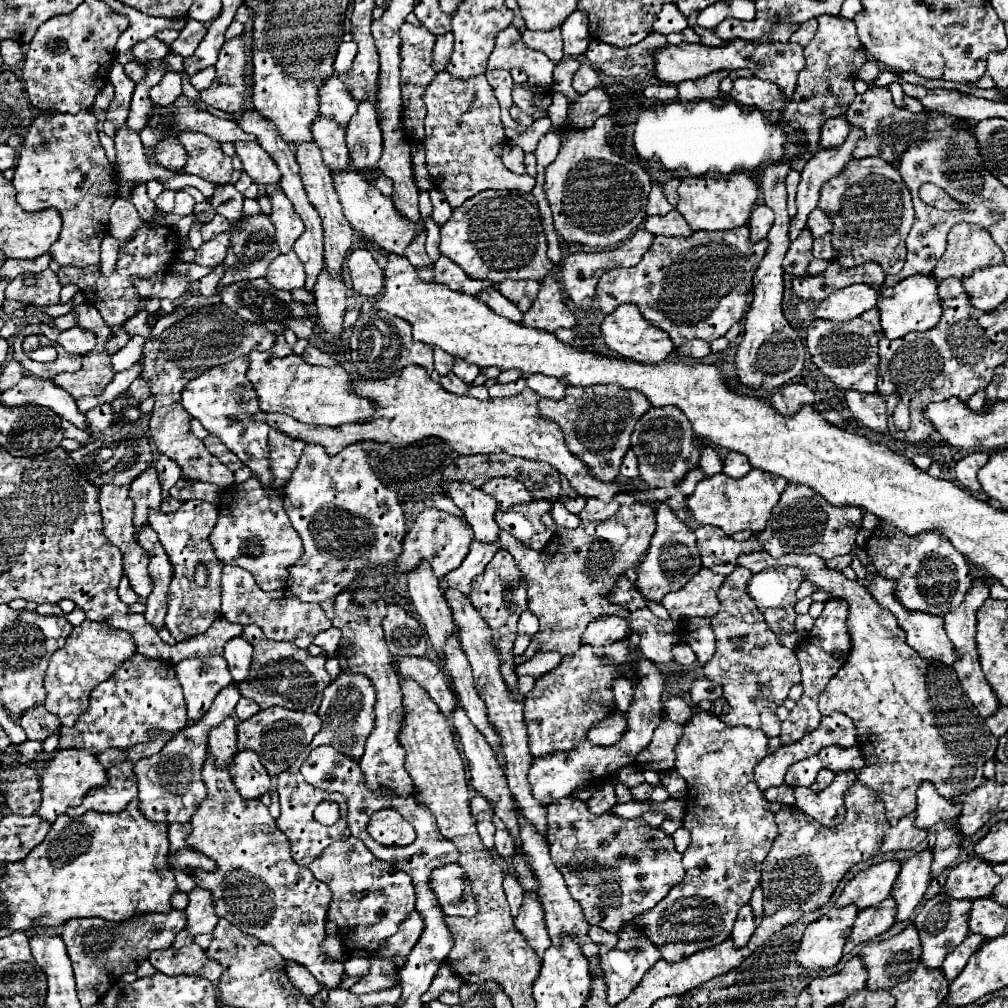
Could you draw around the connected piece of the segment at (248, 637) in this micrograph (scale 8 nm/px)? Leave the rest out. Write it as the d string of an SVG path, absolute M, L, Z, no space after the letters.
M254 624L244 628L244 640L254 646L254 660L252 680L248 684L240 684L242 696L256 700L260 708L282 706L296 712L318 712L322 692L332 682L330 674L324 668L326 656L310 656L308 650L296 648L296 644L272 642L264 638L260 628Z

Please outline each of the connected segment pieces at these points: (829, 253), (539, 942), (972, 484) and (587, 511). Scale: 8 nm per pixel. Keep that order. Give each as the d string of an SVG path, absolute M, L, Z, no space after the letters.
M826 234L822 238L816 238L814 240L814 246L812 246L812 252L816 258L824 258L824 260L832 260L834 258L834 250L832 250L832 244L830 244L832 236Z
M524 894L524 904L520 908L518 918L514 920L514 926L528 940L528 944L534 948L534 952L542 960L544 952L552 946L552 942L550 942L550 936L546 932L546 924L544 924L544 914L542 914L542 908L540 908L540 902L534 900L532 894Z
M980 450L980 452L972 452L968 456L964 456L958 464L956 464L956 478L958 482L968 488L968 490L980 490L976 472L988 462L988 452Z
M588 498L584 510L578 516L580 516L580 520L600 522L600 520L606 520L608 516L614 516L618 512L618 508L620 508L620 504L616 500L602 502L602 500L596 500L596 498Z

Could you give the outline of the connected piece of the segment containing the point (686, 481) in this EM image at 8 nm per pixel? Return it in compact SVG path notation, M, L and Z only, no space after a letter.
M698 466L698 468L692 468L692 470L690 470L682 480L680 480L678 490L684 492L684 496L688 496L688 494L694 490L694 486L696 486L700 480L704 480L704 478L708 478L708 476L702 472L700 466Z

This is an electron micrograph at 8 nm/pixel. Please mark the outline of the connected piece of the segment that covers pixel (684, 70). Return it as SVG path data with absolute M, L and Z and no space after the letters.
M732 40L726 46L718 46L718 48L702 46L702 44L678 44L678 46L668 44L664 48L656 48L652 52L652 58L654 58L654 76L662 82L678 84L682 80L702 78L716 70L748 68L754 72L754 76L774 82L786 94L786 98L790 98L794 94L794 88L798 82L798 72L804 68L802 48L792 42L788 42L788 44L754 44L754 42L746 42L746 40Z

